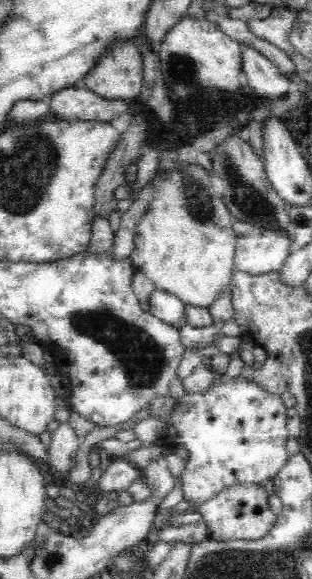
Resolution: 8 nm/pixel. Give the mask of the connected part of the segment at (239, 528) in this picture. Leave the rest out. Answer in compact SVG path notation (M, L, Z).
M238 484L225 487L205 502L194 508L202 514L207 523L208 536L221 542L225 539L251 540L261 538L276 521L277 516L271 512L267 490L258 484Z

